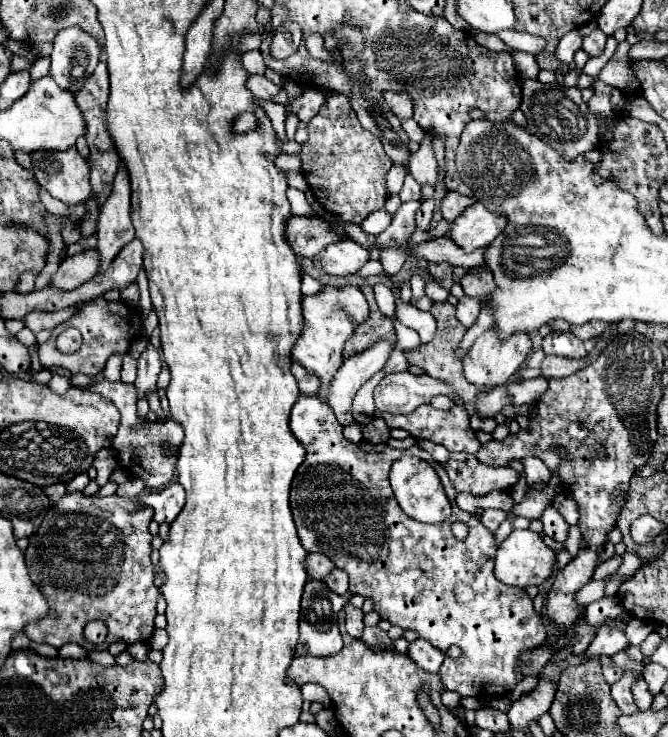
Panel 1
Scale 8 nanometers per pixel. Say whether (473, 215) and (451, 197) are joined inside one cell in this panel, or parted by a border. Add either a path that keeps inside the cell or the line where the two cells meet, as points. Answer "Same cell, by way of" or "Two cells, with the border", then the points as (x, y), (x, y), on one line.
Two cells, with the border (451, 223), (456, 218), (459, 218), (460, 214), (475, 201)

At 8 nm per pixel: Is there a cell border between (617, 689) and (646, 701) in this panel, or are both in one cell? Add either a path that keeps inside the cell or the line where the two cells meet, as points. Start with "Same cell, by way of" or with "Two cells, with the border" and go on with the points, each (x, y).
Two cells, with the border (635, 675), (634, 681), (631, 685), (631, 691), (636, 706), (638, 706), (639, 708), (639, 711)

